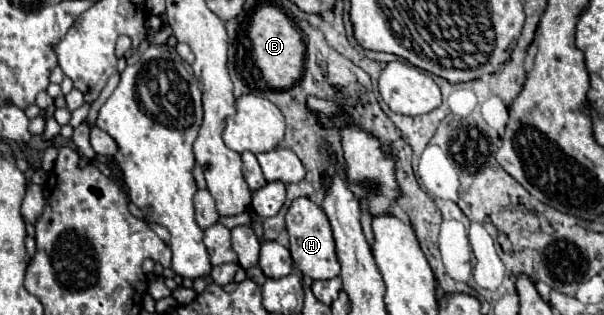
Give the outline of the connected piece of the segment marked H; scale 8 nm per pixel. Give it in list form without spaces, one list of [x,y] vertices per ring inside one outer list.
[[[296,198],[292,200],[285,215],[286,229],[289,235],[289,250],[296,268],[302,276],[310,280],[330,280],[340,274],[340,264],[334,252],[334,238],[330,230],[330,222],[324,210],[314,204],[310,198]]]

